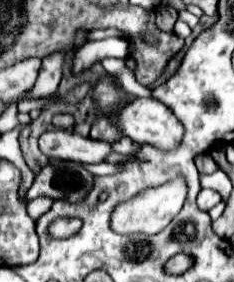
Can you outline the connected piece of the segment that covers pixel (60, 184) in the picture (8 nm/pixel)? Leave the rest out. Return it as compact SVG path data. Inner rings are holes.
M51 159L35 177L31 189L27 191L27 199L45 195L55 201L77 203L83 201L93 187L95 175L91 175L81 163Z

